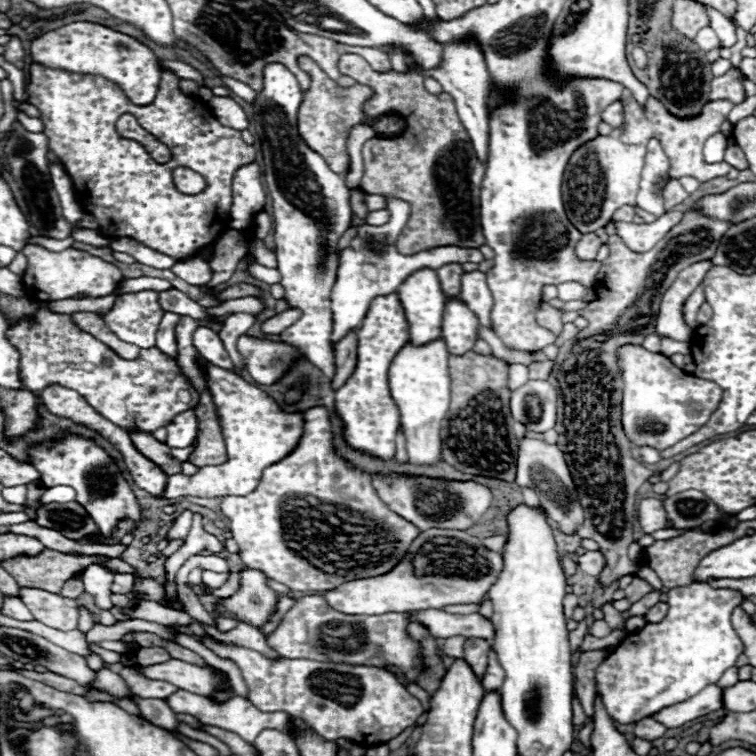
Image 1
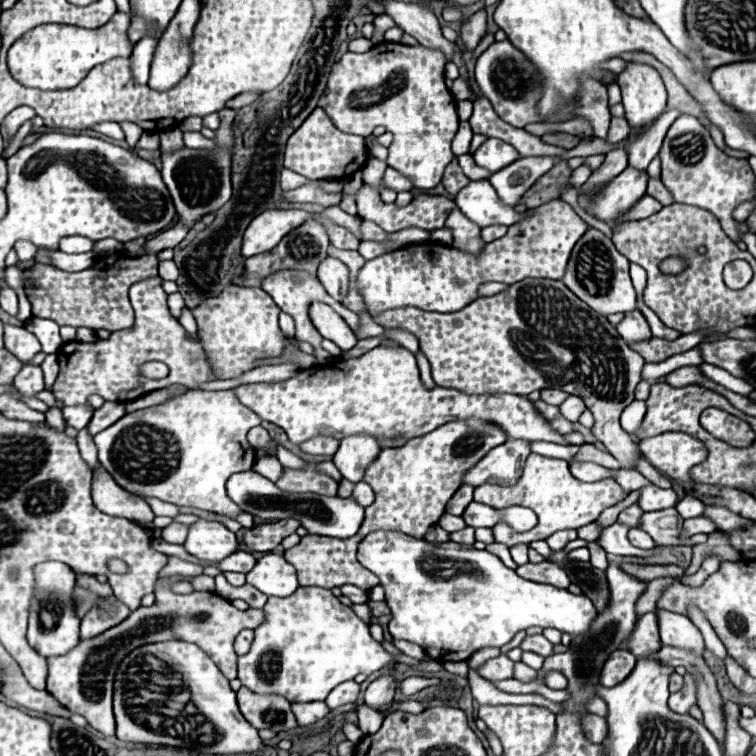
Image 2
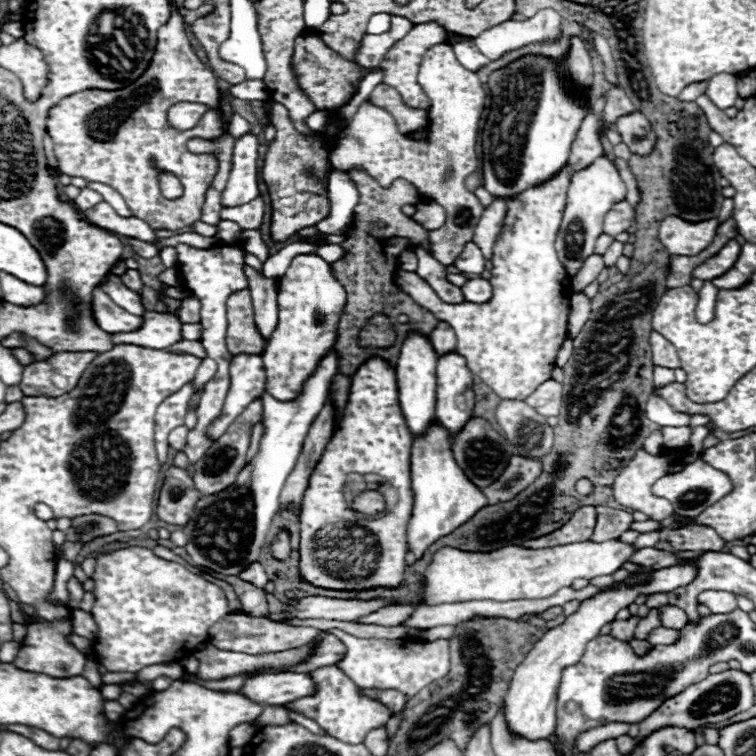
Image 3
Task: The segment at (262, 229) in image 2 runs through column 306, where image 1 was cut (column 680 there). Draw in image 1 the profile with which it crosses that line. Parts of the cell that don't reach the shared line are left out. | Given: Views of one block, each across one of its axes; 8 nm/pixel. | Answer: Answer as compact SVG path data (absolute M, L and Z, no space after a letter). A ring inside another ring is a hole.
M666 212L658 220L650 224L632 224L632 222L616 222L616 234L624 240L624 244L634 252L646 252L650 250L664 234L680 222L684 214L682 212Z

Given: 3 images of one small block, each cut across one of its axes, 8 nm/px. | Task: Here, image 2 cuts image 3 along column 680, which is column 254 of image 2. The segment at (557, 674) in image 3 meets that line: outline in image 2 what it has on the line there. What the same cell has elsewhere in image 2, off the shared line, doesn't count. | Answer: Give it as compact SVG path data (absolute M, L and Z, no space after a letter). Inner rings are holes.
M266 554L250 570L248 584L266 596L290 596L300 586L296 568L284 556Z

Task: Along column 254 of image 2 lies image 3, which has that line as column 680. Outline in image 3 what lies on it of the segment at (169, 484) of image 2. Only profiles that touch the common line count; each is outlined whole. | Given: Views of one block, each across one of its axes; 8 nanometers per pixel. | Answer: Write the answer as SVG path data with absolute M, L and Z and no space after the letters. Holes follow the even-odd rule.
M652 394L646 402L646 416L660 426L688 426L690 422L690 416L676 414L672 406L668 406L668 402L658 398L656 394ZM664 449L659 456L650 456L646 454L644 450L638 450L636 456L630 460L630 464L620 472L620 476L616 478L614 482L614 500L626 508L632 508L632 510L640 510L644 514L648 514L652 520L664 520L668 516L672 516L672 504L664 498L656 498L650 488L652 484L662 478L668 470L668 466L672 464L682 463L682 457L684 452L676 452L676 449Z

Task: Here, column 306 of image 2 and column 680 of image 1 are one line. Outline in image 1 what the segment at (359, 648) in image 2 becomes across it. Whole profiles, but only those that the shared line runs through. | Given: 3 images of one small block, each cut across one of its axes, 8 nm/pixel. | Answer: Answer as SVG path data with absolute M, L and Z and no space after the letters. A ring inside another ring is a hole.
M692 584L676 590L668 590L668 614L658 624L646 624L640 632L630 632L616 646L616 650L596 670L596 688L604 698L606 712L620 724L638 722L656 714L662 708L684 702L696 696L708 684L716 684L718 678L736 664L744 652L744 644L732 628L732 612L744 602L744 594L738 590L712 588L708 584Z

